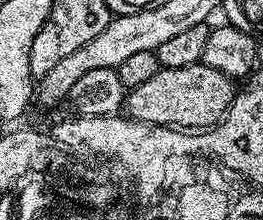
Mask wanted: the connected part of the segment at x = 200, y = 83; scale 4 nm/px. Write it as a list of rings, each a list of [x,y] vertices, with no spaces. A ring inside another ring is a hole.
[[[202,63],[189,67],[159,68],[141,87],[125,97],[125,113],[132,121],[150,125],[169,125],[184,131],[202,131],[218,125],[237,92],[236,82],[214,67]]]

